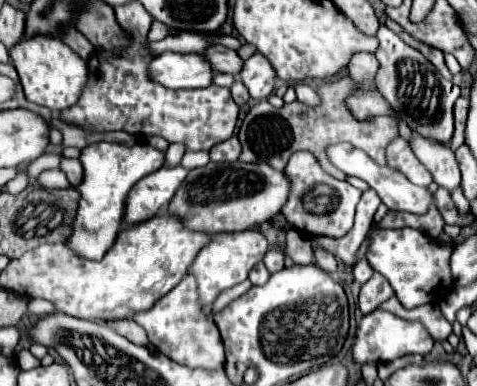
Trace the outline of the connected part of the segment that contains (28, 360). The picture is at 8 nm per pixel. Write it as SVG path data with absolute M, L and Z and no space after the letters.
M23 349L23 351L17 355L17 363L19 363L21 369L35 369L35 367L41 365L41 361L39 361L37 357L33 357L31 351L27 351L27 349Z

